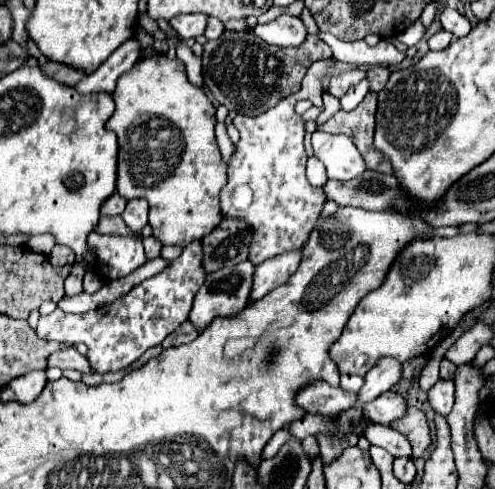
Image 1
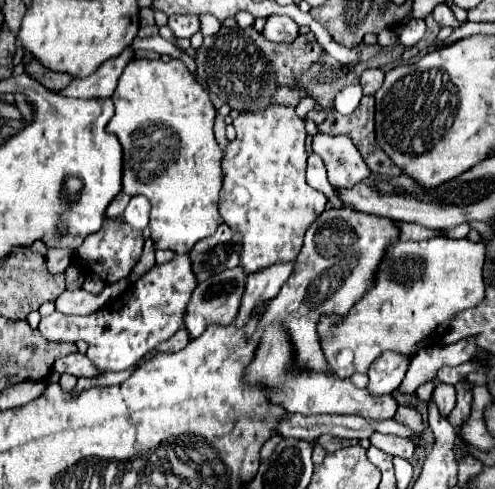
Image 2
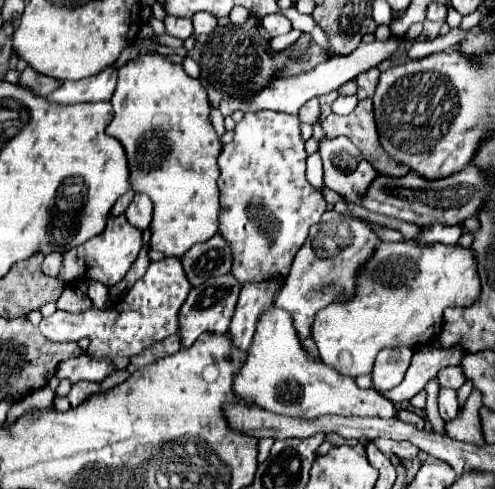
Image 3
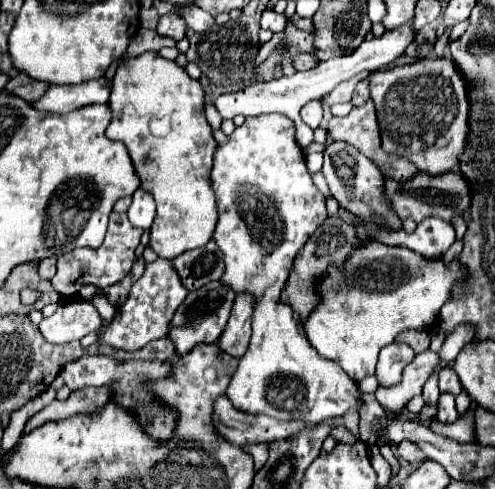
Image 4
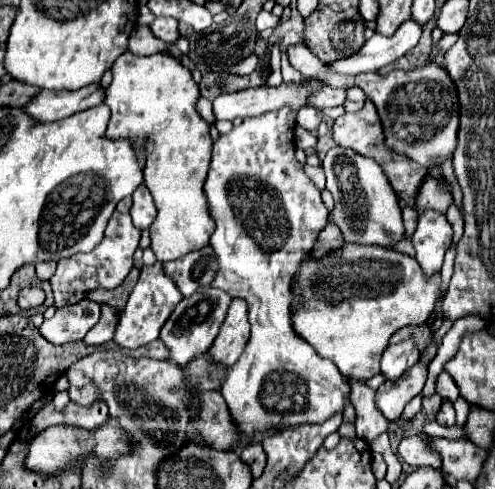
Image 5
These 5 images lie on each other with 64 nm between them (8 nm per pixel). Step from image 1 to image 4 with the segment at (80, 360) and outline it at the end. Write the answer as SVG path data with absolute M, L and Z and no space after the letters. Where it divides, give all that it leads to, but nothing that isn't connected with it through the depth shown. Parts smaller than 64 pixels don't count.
M82 356L80 360L72 360L72 364L66 364L60 372L60 376L64 378L66 386L70 390L80 390L86 386L112 386L112 396L128 410L134 410L140 416L140 422L146 426L146 430L156 436L156 438L172 438L172 430L174 430L174 420L176 420L176 412L172 412L170 408L162 406L142 384L142 380L152 380L152 378L162 378L170 374L170 364L168 362L146 362L146 360L128 360L128 362L118 362L112 356Z

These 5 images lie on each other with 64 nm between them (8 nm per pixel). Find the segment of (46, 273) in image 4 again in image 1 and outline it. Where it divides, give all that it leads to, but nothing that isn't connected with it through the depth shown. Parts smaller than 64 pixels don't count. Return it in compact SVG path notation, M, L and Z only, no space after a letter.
M54 246L54 250L50 252L50 262L54 266L74 264L74 252L68 246Z

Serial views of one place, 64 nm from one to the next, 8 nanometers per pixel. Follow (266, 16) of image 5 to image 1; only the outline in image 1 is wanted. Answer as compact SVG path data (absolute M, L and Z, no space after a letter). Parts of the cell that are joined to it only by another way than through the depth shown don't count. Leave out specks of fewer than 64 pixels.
M278 16L268 24L258 24L252 32L264 42L276 46L300 46L308 36L304 22L294 16Z

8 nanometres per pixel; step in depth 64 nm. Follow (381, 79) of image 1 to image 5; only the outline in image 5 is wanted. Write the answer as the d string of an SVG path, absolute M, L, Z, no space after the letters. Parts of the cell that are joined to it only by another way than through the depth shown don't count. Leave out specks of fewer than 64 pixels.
M354 86L354 88L348 90L348 98L346 98L344 106L346 106L348 112L356 112L356 110L360 110L364 106L364 102L366 102L366 94L362 92L362 88Z

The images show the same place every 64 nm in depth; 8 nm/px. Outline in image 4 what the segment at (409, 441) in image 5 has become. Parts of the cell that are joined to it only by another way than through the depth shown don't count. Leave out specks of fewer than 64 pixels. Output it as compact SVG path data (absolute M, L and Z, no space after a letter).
M408 440L396 444L396 454L402 456L404 460L408 460L408 462L422 460L422 452L420 452L420 448L418 448L414 442L408 442Z

